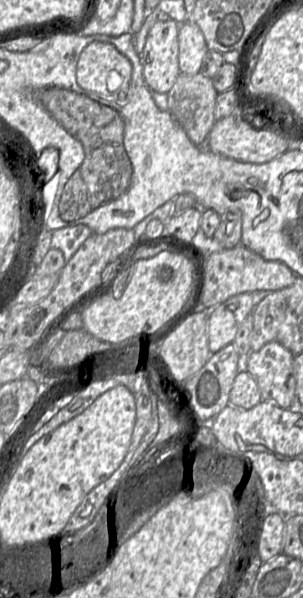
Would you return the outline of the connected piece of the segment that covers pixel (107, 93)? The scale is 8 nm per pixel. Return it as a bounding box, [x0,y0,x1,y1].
[77,42,131,103]

